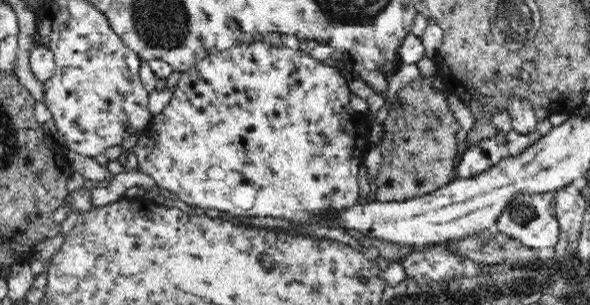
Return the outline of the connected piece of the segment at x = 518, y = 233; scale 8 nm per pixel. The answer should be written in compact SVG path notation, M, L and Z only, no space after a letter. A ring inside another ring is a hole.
M554 191L520 194L498 216L494 230L533 249L552 248L559 239L559 222L554 215Z

